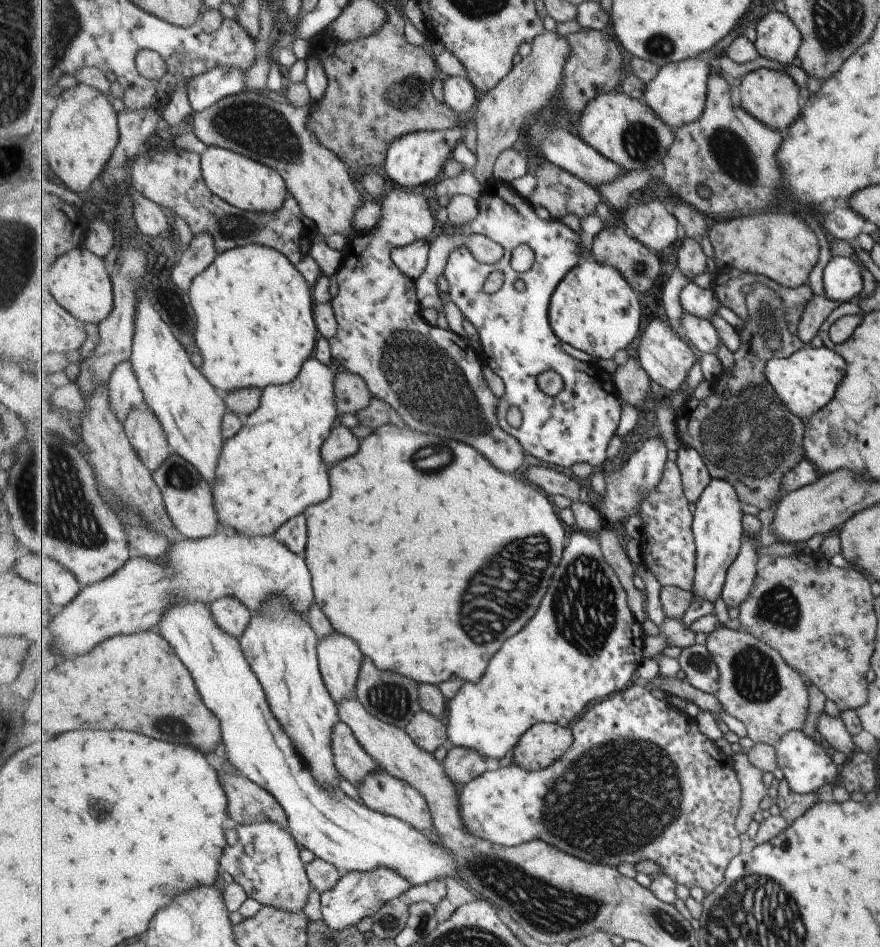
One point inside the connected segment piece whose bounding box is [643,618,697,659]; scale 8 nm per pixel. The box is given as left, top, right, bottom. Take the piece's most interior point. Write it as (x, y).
(674, 632)

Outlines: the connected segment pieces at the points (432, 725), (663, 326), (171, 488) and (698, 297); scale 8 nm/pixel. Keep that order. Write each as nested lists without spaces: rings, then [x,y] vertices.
[[[425,709],[415,714],[415,718],[411,719],[411,724],[407,726],[406,731],[411,739],[431,754],[440,746],[445,749],[452,746],[448,739],[446,721],[435,718],[433,714],[425,712]]]
[[[651,320],[640,336],[638,358],[641,366],[647,370],[650,379],[670,395],[684,388],[691,368],[699,362],[699,356],[685,339],[683,333],[679,336],[677,332],[673,332],[671,324],[665,320]]]
[[[172,452],[167,462],[153,472],[155,482],[162,490],[167,512],[175,526],[187,539],[204,539],[221,529],[215,508],[213,486],[207,482],[191,462]]]
[[[689,282],[681,290],[680,302],[682,308],[689,314],[695,314],[705,320],[711,320],[715,314],[719,314],[719,308],[722,305],[713,287],[705,290],[693,282]]]

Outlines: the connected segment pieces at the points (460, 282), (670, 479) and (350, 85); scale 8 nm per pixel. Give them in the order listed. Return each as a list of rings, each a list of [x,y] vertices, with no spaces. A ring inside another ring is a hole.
[[[493,177],[489,180],[487,187],[484,187],[482,197],[478,199],[479,216],[463,224],[461,228],[453,226],[448,222],[439,227],[444,229],[449,236],[473,236],[473,234],[485,235],[489,240],[503,246],[505,254],[497,264],[485,264],[479,262],[468,246],[461,246],[449,255],[449,262],[444,275],[448,281],[447,295],[449,299],[461,310],[475,327],[480,337],[480,353],[485,364],[497,374],[504,383],[504,394],[500,397],[498,406],[499,426],[503,427],[507,434],[518,438],[524,450],[547,464],[561,466],[561,468],[573,468],[575,464],[587,463],[591,466],[601,466],[607,460],[609,442],[619,431],[622,420],[623,404],[618,386],[615,386],[613,375],[606,373],[596,366],[594,362],[581,362],[573,356],[569,356],[565,350],[558,334],[555,334],[554,327],[549,322],[549,302],[558,289],[559,283],[567,276],[570,270],[582,261],[581,256],[581,233],[571,230],[567,224],[559,220],[543,220],[537,216],[535,207],[529,198],[517,194],[506,182],[501,182]],[[527,244],[533,251],[535,259],[531,268],[524,272],[516,272],[511,269],[511,254],[517,246]],[[498,270],[504,273],[505,280],[502,287],[495,293],[485,293],[483,284],[487,278]],[[517,280],[524,282],[525,290],[517,290]],[[555,370],[563,376],[565,388],[559,396],[547,396],[541,386],[537,384],[537,378],[541,372]],[[517,406],[522,413],[522,424],[515,428],[509,424],[507,414],[509,408]]]
[[[670,458],[666,472],[653,492],[641,502],[639,516],[642,520],[641,563],[653,572],[661,586],[674,586],[693,590],[698,577],[698,547],[694,536],[694,513],[689,508],[683,477],[679,465]]]
[[[388,2],[382,4],[387,10],[387,22],[381,26],[381,30],[369,38],[343,44],[329,38],[326,32],[322,32],[315,37],[316,41],[313,44],[317,58],[324,61],[329,86],[321,102],[310,104],[309,129],[319,138],[323,146],[334,151],[339,158],[343,159],[343,162],[347,163],[347,166],[351,167],[357,178],[361,178],[373,169],[384,168],[391,144],[406,134],[449,130],[462,125],[462,117],[433,96],[431,84],[433,84],[433,79],[441,76],[438,63],[425,48],[409,44],[405,40],[405,34],[401,32],[401,28],[391,24],[391,6],[393,5]]]

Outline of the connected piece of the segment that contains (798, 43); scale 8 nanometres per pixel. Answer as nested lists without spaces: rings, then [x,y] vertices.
[[[769,10],[755,30],[755,43],[760,56],[783,66],[795,62],[802,46],[802,33],[787,11]]]

